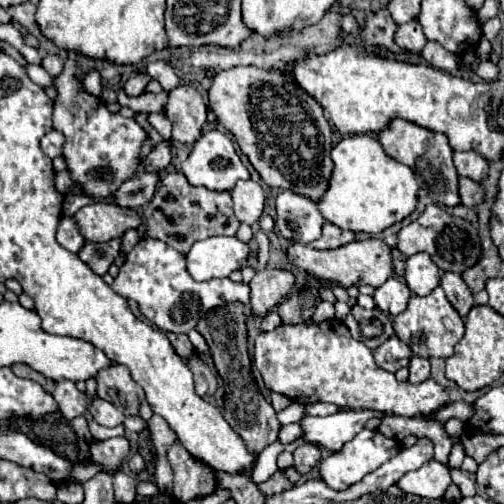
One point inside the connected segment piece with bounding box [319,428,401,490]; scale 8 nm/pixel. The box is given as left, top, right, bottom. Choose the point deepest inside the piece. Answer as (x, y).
(369, 449)

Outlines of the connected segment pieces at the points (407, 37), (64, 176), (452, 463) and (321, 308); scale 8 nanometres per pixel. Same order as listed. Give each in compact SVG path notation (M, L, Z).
M417 20L401 24L397 34L395 34L395 40L397 40L397 44L401 48L411 50L411 52L421 52L425 42L427 42L427 38L423 34L423 28L421 28L421 24Z
M65 170L65 172L59 172L59 174L55 176L55 186L57 186L57 190L59 190L59 192L69 194L69 190L71 190L71 186L73 186L71 174L69 174L67 170Z
M457 442L449 455L449 466L451 468L459 468L459 466L462 466L463 458L465 458L465 448L463 448L461 442Z
M323 300L323 302L317 306L315 314L313 314L313 322L331 320L331 318L333 318L333 314L335 314L335 310L333 310L333 304L331 304L331 302L327 302L327 300Z

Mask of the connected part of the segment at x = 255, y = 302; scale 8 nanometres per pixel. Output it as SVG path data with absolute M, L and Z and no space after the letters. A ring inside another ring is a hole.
M259 270L251 280L253 314L265 316L293 288L295 276L289 270Z

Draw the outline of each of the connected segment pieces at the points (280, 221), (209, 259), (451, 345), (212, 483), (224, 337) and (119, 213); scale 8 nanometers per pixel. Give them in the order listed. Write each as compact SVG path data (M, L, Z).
M285 190L277 196L277 216L275 228L289 242L309 244L321 236L323 216L317 206L291 190Z
M213 236L191 246L189 254L185 256L187 272L197 282L225 278L245 264L247 254L247 244L235 236Z
M439 286L429 296L411 296L407 310L395 318L393 328L397 336L413 350L413 354L421 358L449 358L455 352L455 344L465 334L463 318L457 314L457 310L447 300L443 288Z
M175 442L169 452L167 460L173 468L175 482L173 482L173 496L181 502L189 502L193 498L205 498L217 490L217 480L213 468L205 462L193 458L181 442Z
M241 302L227 304L223 308L211 310L205 318L199 320L197 332L205 338L213 362L217 366L219 376L225 382L225 410L223 416L229 422L229 426L241 436L245 446L253 456L259 456L259 452L277 440L277 432L281 428L277 414L273 406L263 398L259 392L253 376L251 376L251 360L247 352L247 324L245 324L245 306Z
M105 202L85 206L75 216L81 234L91 242L109 242L113 238L121 238L129 228L139 228L143 222L141 214L133 208L121 208Z

